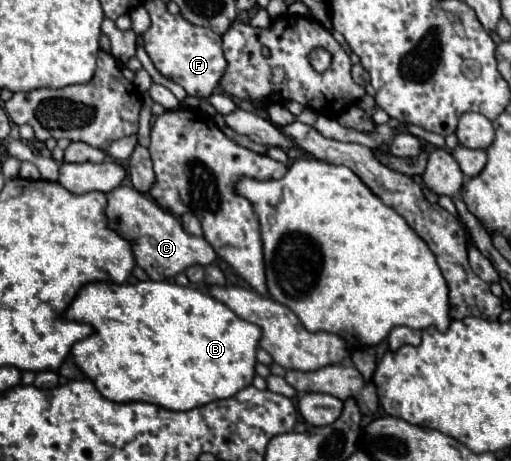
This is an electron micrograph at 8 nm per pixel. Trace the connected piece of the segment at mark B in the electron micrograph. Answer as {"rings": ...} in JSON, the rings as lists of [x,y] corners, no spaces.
{"rings":[[[142,281],[138,285],[88,283],[80,289],[64,317],[96,329],[94,335],[72,347],[72,357],[96,389],[116,403],[144,401],[168,411],[190,411],[236,395],[248,387],[256,375],[256,351],[262,329],[240,319],[224,303],[208,293],[204,295],[196,287],[182,287],[168,281]]]}

